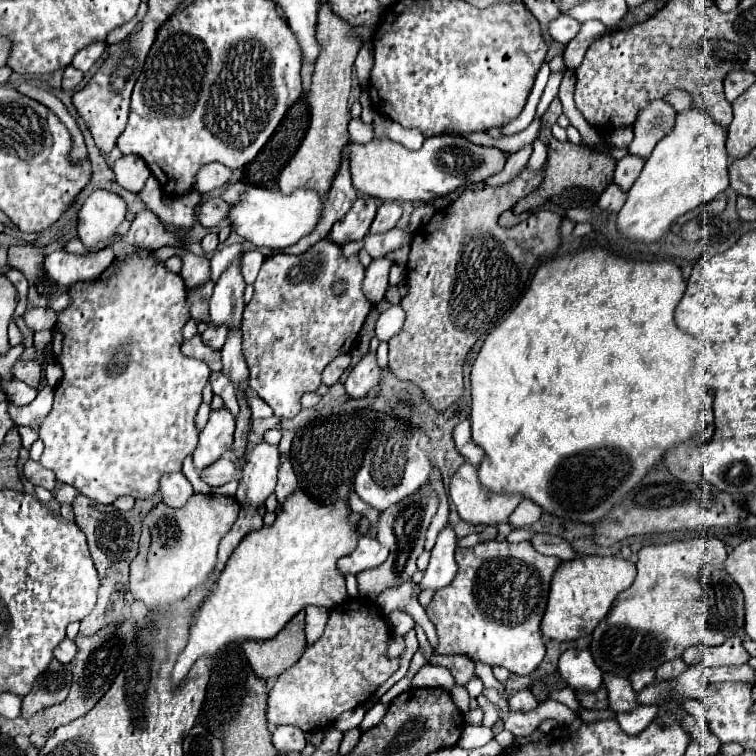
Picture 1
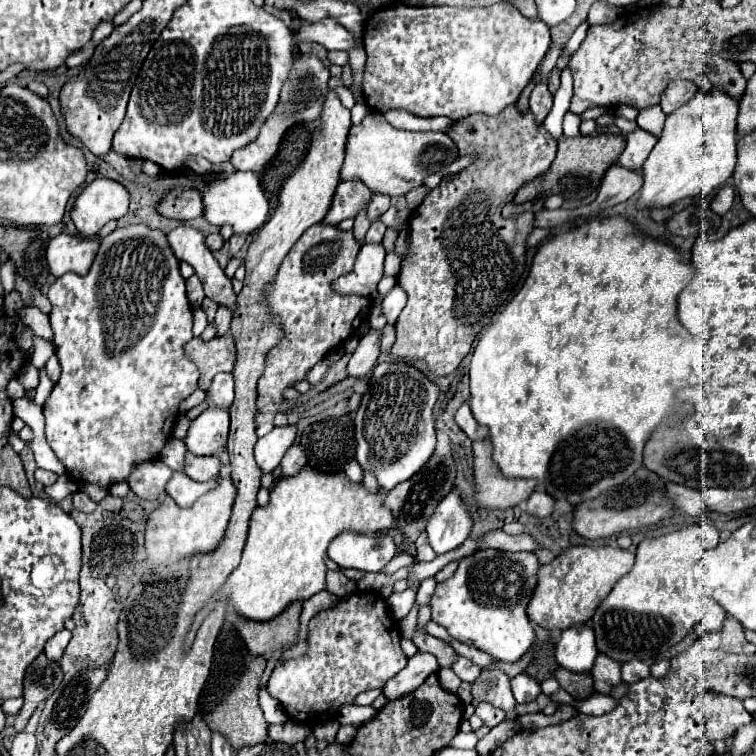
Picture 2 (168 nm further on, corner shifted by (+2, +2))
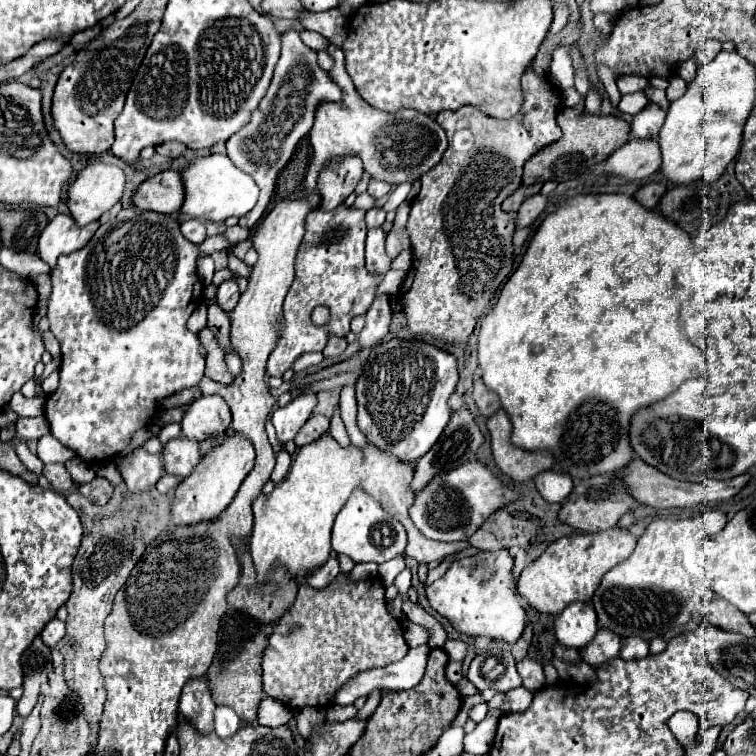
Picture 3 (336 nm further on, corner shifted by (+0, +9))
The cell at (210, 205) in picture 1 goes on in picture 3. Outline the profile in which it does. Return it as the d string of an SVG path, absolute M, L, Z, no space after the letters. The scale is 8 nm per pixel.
M165 170L147 182L143 182L133 194L133 202L141 210L153 210L159 214L177 214L185 202L185 186L181 172Z

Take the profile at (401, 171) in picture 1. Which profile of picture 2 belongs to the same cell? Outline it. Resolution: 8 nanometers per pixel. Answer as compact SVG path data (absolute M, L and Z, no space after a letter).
M369 113L359 125L353 125L345 145L345 161L341 167L341 179L361 179L373 193L390 197L405 193L423 185L427 175L437 173L445 165L457 159L457 147L447 133L441 131L403 131L389 125L381 115Z

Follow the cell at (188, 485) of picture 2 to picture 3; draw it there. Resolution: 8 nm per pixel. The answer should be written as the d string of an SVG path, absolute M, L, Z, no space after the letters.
M165 474L159 482L157 482L157 490L161 492L161 494L167 494L171 488L175 488L179 484L179 478L177 476L173 476L173 474Z

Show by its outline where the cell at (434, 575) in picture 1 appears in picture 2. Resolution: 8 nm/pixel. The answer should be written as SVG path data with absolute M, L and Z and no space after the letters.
M457 489L447 493L443 501L435 507L435 513L429 517L425 531L429 543L437 555L447 553L459 547L471 533L473 519L467 505L461 501Z

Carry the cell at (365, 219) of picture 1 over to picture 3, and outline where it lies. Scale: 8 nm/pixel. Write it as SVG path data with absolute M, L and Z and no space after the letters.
M357 156L331 162L325 170L321 170L317 180L317 188L321 194L321 210L329 212L341 206L347 200L347 196L355 192L361 176L363 164Z

